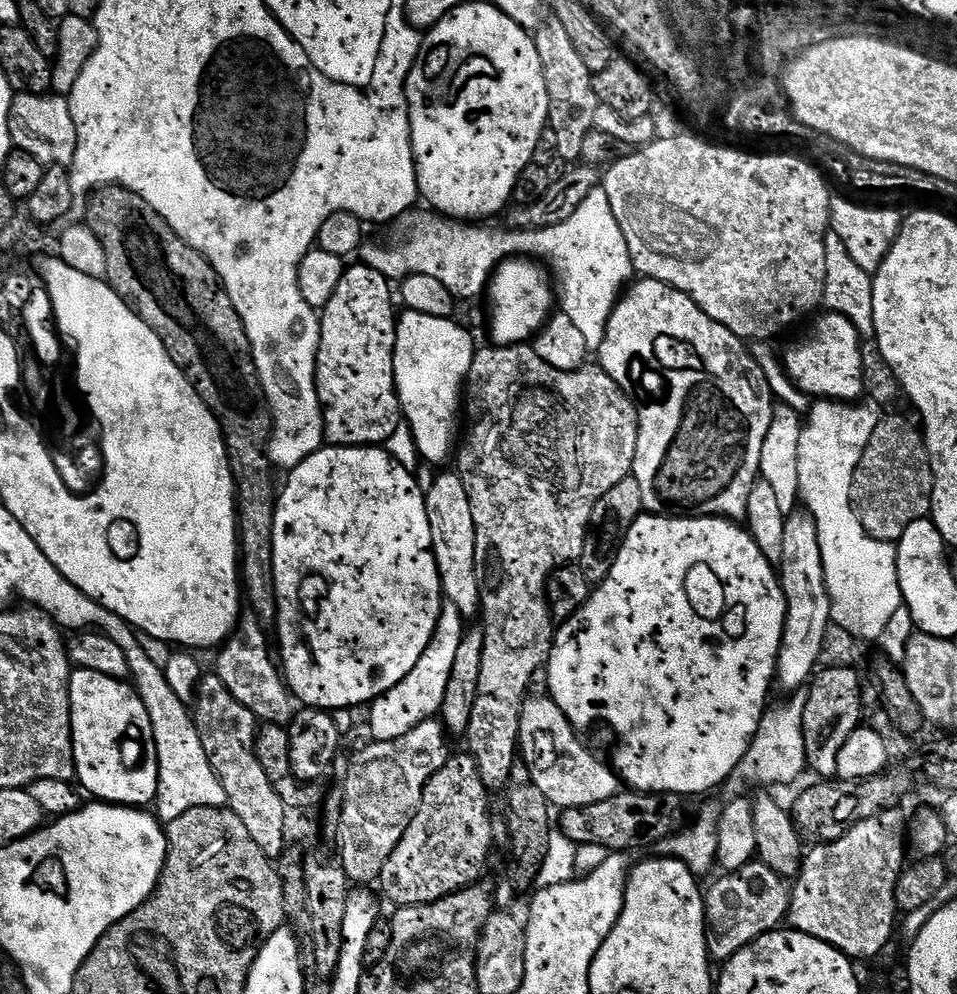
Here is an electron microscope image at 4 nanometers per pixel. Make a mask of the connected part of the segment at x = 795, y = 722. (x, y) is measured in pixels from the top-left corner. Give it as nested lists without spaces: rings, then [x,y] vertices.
[[[801,690],[781,708],[769,707],[750,742],[742,762],[732,772],[726,788],[732,794],[740,794],[747,784],[792,784],[806,772],[806,742],[802,730],[802,714],[806,706],[807,691]]]

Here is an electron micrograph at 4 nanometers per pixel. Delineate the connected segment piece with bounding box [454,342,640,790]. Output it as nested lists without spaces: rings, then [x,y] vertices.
[[[531,343],[523,344],[501,344],[499,346],[481,347],[476,357],[472,359],[472,365],[468,371],[466,381],[466,420],[468,416],[468,433],[463,433],[462,443],[455,453],[455,471],[460,477],[462,486],[465,487],[466,498],[470,502],[470,514],[474,514],[474,534],[476,535],[476,577],[480,583],[480,611],[479,615],[484,616],[482,627],[484,629],[484,645],[482,646],[482,670],[478,670],[478,694],[474,698],[474,712],[470,714],[470,726],[466,733],[468,740],[467,755],[474,758],[478,766],[478,774],[482,782],[489,790],[504,790],[507,786],[507,779],[510,772],[518,761],[518,749],[520,747],[520,715],[524,709],[524,702],[528,696],[527,682],[530,680],[534,670],[545,667],[548,656],[552,653],[552,642],[554,639],[554,621],[551,612],[548,611],[548,600],[544,596],[544,587],[548,576],[555,568],[562,568],[579,561],[584,552],[584,543],[588,533],[590,514],[602,498],[614,486],[618,486],[623,480],[629,479],[632,475],[632,463],[636,453],[638,442],[638,430],[640,420],[636,417],[637,405],[629,393],[624,392],[595,363],[585,363],[582,368],[575,368],[572,372],[566,370],[554,370],[550,362],[542,362],[538,358],[535,347]]]

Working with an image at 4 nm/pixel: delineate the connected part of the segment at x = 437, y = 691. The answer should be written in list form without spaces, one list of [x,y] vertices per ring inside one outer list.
[[[450,603],[440,605],[438,626],[434,630],[434,638],[430,638],[430,646],[426,646],[422,658],[414,665],[414,670],[398,682],[386,694],[372,701],[368,712],[368,728],[372,731],[371,739],[393,740],[402,738],[402,734],[410,734],[414,726],[423,720],[433,719],[442,706],[442,698],[446,698],[446,685],[450,682],[450,670],[454,670],[454,657],[458,654],[458,645],[462,642],[466,631],[465,619]]]

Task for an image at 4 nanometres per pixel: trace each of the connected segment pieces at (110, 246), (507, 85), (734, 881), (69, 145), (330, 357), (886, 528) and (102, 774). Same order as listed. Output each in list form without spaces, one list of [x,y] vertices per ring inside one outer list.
[[[100,186],[93,192],[96,193],[88,200],[88,217],[86,217],[86,223],[90,230],[94,230],[94,234],[98,234],[98,242],[102,242],[102,250],[106,250],[106,270],[108,271],[106,279],[108,285],[140,315],[142,322],[146,322],[146,326],[150,326],[150,330],[154,330],[154,334],[158,334],[158,338],[162,342],[162,346],[166,346],[166,350],[170,354],[174,366],[178,366],[178,370],[182,370],[182,374],[186,374],[190,386],[194,386],[194,390],[200,395],[202,402],[206,402],[208,409],[215,414],[216,419],[220,422],[221,430],[224,431],[224,439],[228,446],[228,461],[232,463],[232,480],[236,484],[236,498],[238,501],[236,526],[238,529],[238,563],[240,565],[242,592],[246,597],[247,607],[248,604],[252,607],[249,608],[251,615],[256,616],[260,625],[266,630],[271,629],[276,623],[276,591],[274,590],[274,574],[272,573],[272,527],[274,526],[274,510],[276,509],[278,488],[277,485],[272,485],[273,469],[270,467],[268,454],[265,451],[270,444],[268,400],[264,396],[264,388],[260,384],[256,367],[252,361],[252,354],[248,347],[248,335],[244,329],[242,318],[238,314],[238,310],[234,310],[234,302],[230,302],[230,298],[226,295],[220,283],[218,274],[210,266],[208,259],[201,252],[193,250],[178,234],[174,234],[171,226],[142,197],[134,194],[129,188],[119,186]]]
[[[463,2],[427,29],[404,93],[408,99],[419,199],[423,203],[425,200],[431,211],[457,222],[484,222],[487,216],[507,209],[522,170],[532,163],[534,148],[548,128],[550,94],[546,94],[542,58],[538,58],[533,33],[506,18],[490,2]]]
[[[753,862],[721,877],[704,892],[706,946],[709,957],[716,962],[734,958],[738,950],[750,946],[759,936],[777,931],[785,923],[792,901],[789,881],[765,864]]]
[[[21,92],[13,95],[8,119],[13,145],[26,154],[34,154],[45,166],[71,165],[76,153],[76,131],[74,118],[70,114],[67,99],[55,94],[30,94]]]
[[[363,262],[345,267],[342,280],[338,282],[338,288],[334,290],[334,296],[330,298],[328,305],[319,313],[320,318],[320,345],[316,355],[316,393],[320,399],[320,411],[324,425],[324,438],[332,446],[380,446],[388,441],[390,434],[402,426],[402,413],[400,399],[396,393],[396,379],[394,378],[394,342],[396,341],[397,309],[392,309],[394,304],[394,288],[387,276],[378,274],[378,270],[368,267]]]
[[[902,416],[881,417],[874,434],[870,434],[870,442],[858,462],[858,470],[854,470],[852,483],[852,505],[856,507],[856,513],[864,529],[876,540],[899,543],[911,522],[927,519],[931,515],[933,484],[933,466],[923,433]]]
[[[76,668],[68,677],[68,694],[70,696],[70,718],[72,719],[72,757],[74,758],[76,780],[79,787],[85,793],[88,791],[92,795],[89,797],[96,802],[118,804],[125,808],[140,808],[141,806],[151,805],[155,801],[156,791],[158,790],[158,754],[154,746],[154,734],[150,726],[150,714],[146,714],[146,706],[142,702],[140,695],[136,693],[135,687],[131,683],[115,680],[106,674],[98,674],[94,670]]]

